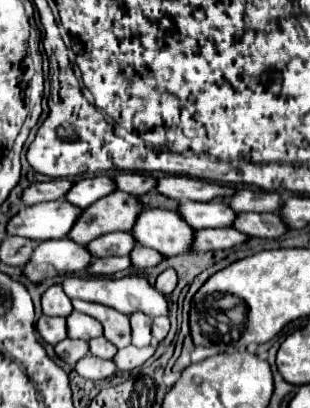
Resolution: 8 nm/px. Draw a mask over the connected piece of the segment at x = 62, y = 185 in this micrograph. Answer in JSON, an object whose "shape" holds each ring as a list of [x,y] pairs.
{"shape":[[[52,179],[52,181],[44,181],[44,183],[32,183],[30,187],[24,189],[22,193],[22,205],[30,207],[42,201],[56,201],[62,199],[64,193],[72,187],[72,181],[68,179]]]}

